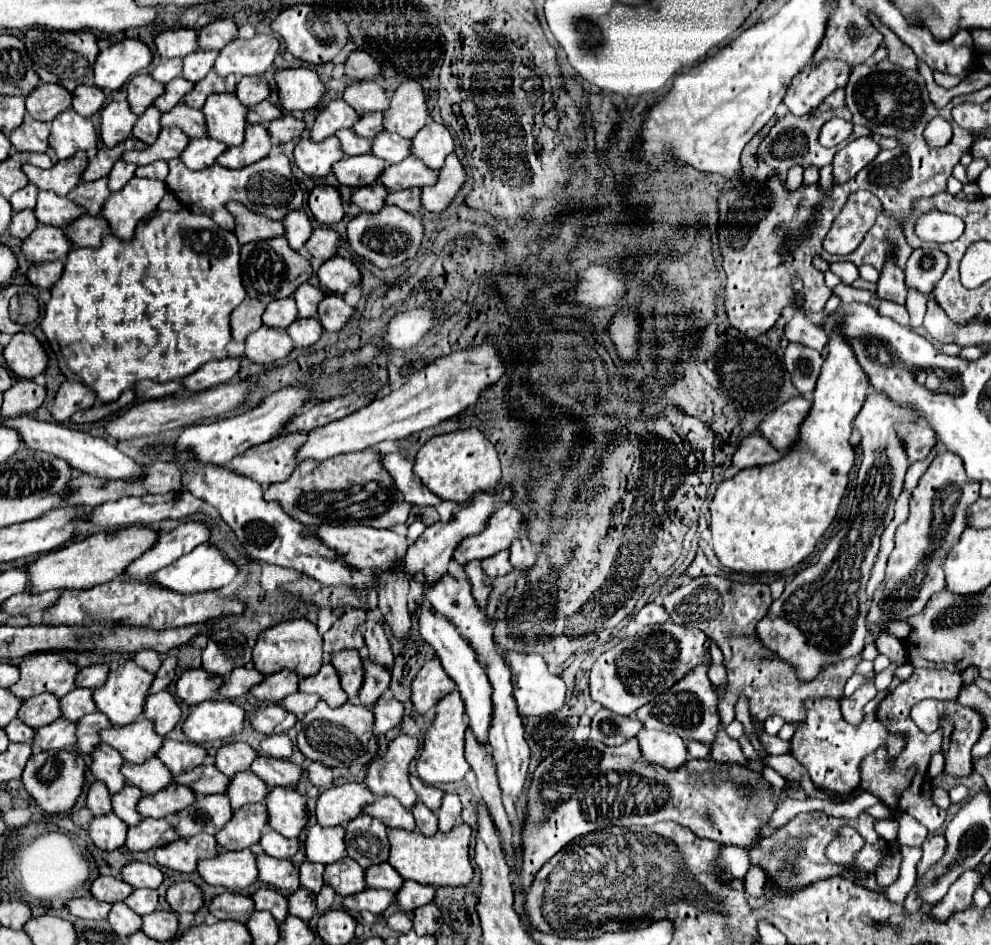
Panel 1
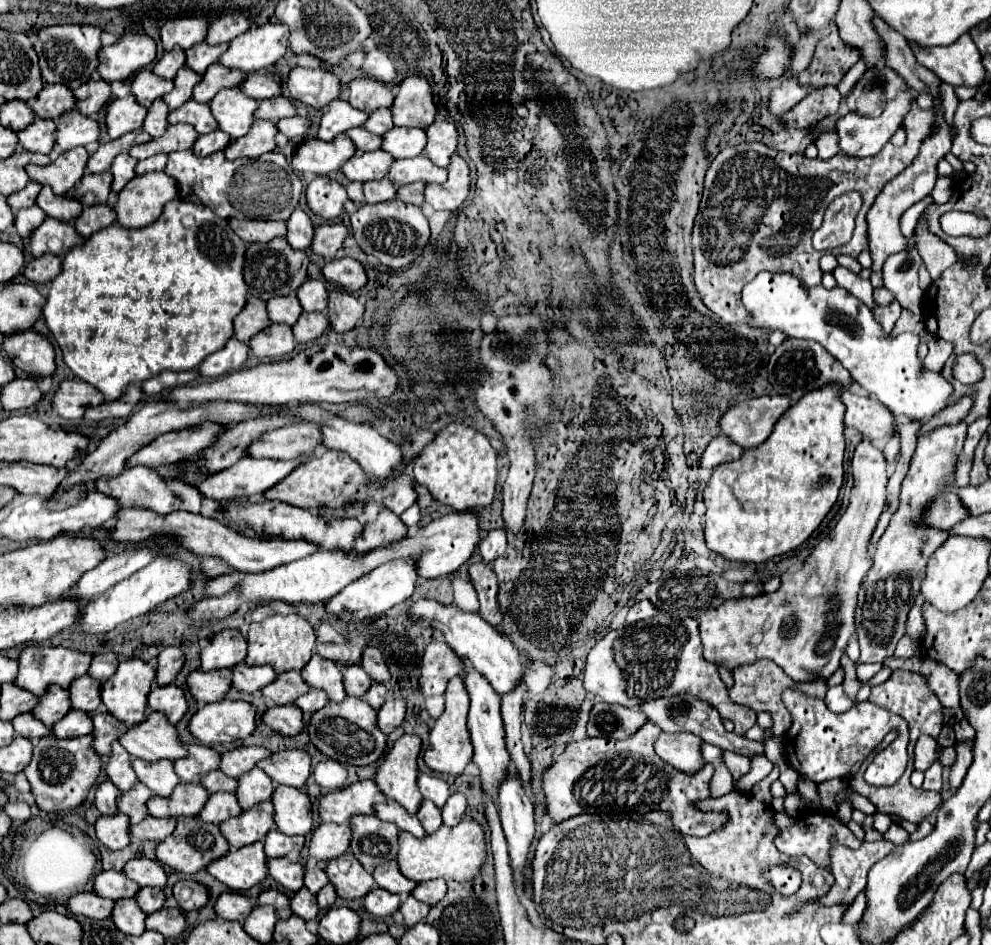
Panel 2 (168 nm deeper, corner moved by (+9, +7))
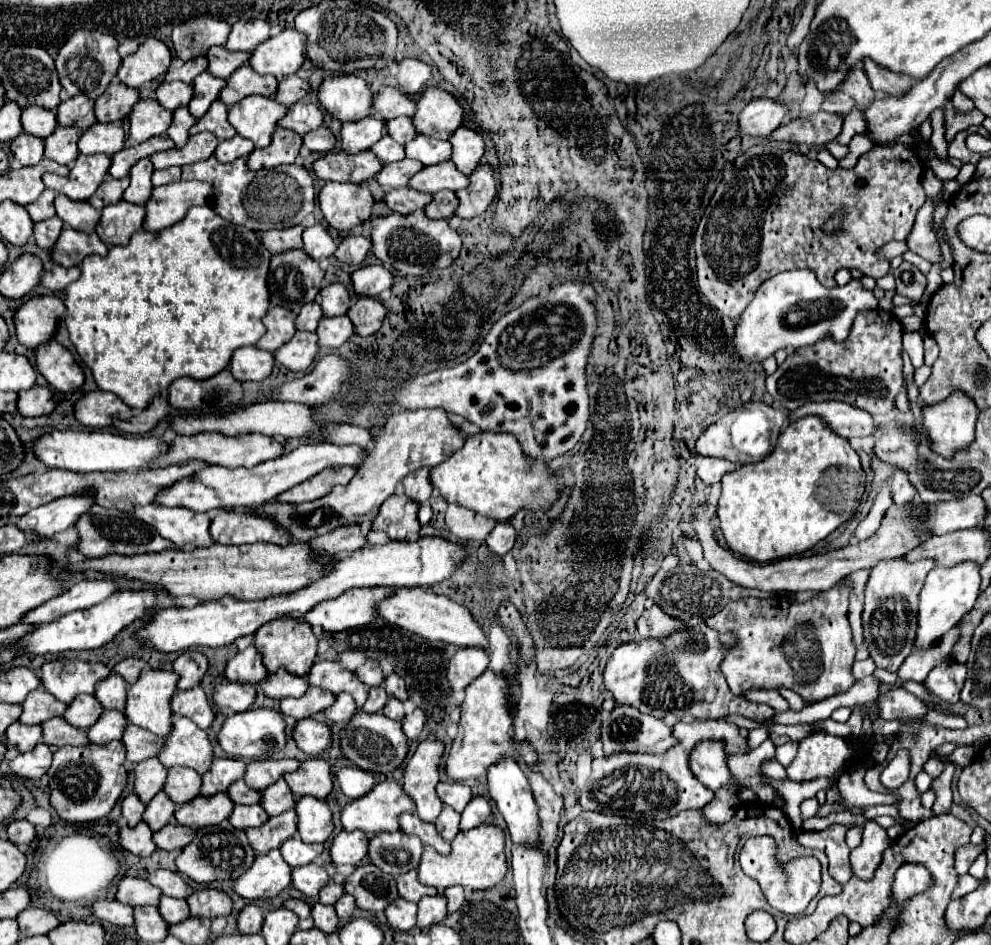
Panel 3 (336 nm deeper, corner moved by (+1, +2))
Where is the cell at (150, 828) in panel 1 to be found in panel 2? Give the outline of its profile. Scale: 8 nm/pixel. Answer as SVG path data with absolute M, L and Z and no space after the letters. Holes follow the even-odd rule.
M148 816L138 824L130 826L130 836L136 840L154 840L154 842L162 842L166 836L170 836L174 832L176 826L176 818L154 818Z

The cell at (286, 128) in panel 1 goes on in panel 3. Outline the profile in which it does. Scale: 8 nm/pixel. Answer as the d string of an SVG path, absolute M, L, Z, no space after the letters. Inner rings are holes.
M322 125L318 131L310 131L308 135L304 135L304 145L316 153L330 153L336 149L336 137L326 125Z

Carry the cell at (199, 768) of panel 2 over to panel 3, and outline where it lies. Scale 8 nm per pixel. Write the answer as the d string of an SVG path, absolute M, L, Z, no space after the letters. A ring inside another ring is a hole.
M224 757L224 759L214 759L212 769L208 773L202 775L202 795L204 797L212 797L220 791L228 791L228 787L242 779L246 771L246 763L242 759L232 759L232 757Z

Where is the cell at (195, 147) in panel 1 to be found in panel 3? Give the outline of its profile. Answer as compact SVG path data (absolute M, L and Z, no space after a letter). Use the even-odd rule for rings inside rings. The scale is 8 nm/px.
M240 135L228 139L228 141L220 141L214 157L222 163L232 163L238 157L248 157L254 151L254 143L250 139L244 139Z

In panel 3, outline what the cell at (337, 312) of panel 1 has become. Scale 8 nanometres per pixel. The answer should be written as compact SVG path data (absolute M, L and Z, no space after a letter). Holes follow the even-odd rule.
M360 297L348 309L348 317L354 323L356 333L362 337L374 335L382 327L382 319L386 313L388 309L382 305L382 301L372 297Z

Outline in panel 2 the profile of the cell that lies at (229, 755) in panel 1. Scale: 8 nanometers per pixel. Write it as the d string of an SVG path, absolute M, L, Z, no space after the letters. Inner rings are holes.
M238 746L220 756L220 770L230 778L238 778L240 774L252 770L258 760L268 756L270 750L262 746Z

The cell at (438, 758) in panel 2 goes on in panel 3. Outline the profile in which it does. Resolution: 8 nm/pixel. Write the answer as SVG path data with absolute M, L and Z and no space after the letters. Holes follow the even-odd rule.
M486 671L476 681L472 681L466 689L466 699L462 703L462 719L460 719L460 731L458 737L452 743L448 761L446 761L446 773L454 781L466 781L486 775L486 771L500 763L506 757L512 757L520 765L534 767L540 763L536 749L530 745L530 741L518 741L514 739L512 731L512 687L514 681L508 679L502 673Z

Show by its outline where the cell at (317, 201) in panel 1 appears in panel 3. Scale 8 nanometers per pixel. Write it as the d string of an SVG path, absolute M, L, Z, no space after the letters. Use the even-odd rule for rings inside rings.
M328 181L318 195L318 203L324 219L334 229L348 233L356 225L370 219L374 197L368 187Z

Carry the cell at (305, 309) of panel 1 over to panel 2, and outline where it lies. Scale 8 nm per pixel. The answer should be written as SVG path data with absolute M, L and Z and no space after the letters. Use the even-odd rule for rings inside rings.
M306 280L296 296L304 312L322 312L328 306L328 290L322 280Z

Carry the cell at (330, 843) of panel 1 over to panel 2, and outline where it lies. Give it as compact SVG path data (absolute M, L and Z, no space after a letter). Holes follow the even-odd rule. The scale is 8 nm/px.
M322 822L310 838L308 850L310 856L316 860L330 860L348 850L350 842L350 826L348 824L332 824L332 822Z

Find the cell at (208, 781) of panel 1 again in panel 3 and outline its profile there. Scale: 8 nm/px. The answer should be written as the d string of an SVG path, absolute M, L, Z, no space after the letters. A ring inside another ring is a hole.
M242 779L232 783L232 787L228 789L228 795L236 805L256 805L256 803L260 803L260 791L250 789Z

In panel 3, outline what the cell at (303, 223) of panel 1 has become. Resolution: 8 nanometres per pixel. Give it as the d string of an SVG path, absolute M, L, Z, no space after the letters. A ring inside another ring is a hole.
M316 223L312 227L306 227L302 239L304 239L304 251L316 261L332 257L336 247L338 247L338 241L332 239L320 223Z

